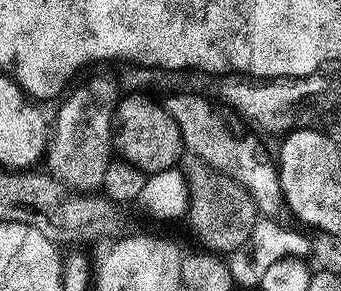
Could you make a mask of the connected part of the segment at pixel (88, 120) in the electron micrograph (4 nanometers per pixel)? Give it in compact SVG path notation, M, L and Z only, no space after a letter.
M95 76L73 92L62 101L59 117L53 120L45 164L51 167L50 175L64 188L75 194L91 194L102 189L105 166L113 159L113 125L121 88L116 77L114 80L111 76Z

